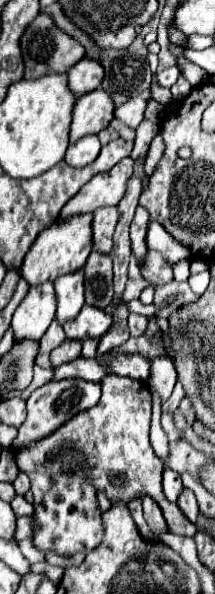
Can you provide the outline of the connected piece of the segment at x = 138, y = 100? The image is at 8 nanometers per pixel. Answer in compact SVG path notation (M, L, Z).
M146 90L146 92L142 92L140 96L136 96L136 98L132 98L132 100L128 100L126 104L122 104L120 106L120 110L116 108L116 112L114 112L114 116L118 118L120 116L120 120L126 124L126 126L130 126L130 128L138 128L140 126L140 122L144 120L144 108L146 108L146 102L148 102L148 98L150 98L150 90Z

